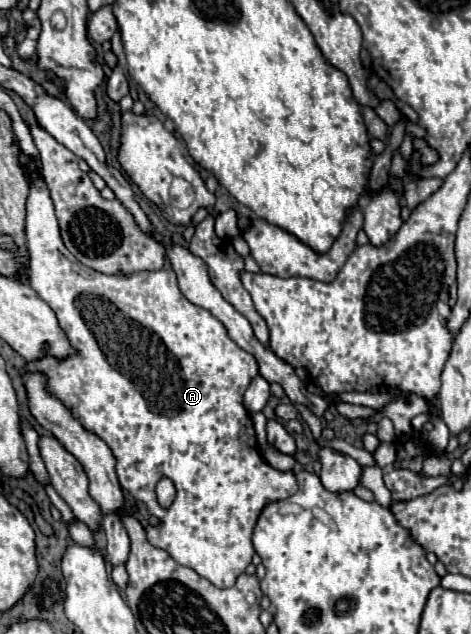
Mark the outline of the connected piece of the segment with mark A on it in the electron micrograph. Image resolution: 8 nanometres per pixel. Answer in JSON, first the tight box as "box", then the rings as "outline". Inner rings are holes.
{"box":[26,180,298,588],"outline":[[[42,180],[30,182],[30,196],[28,196],[28,202],[26,202],[26,240],[28,240],[28,250],[30,250],[30,286],[56,312],[56,318],[58,318],[60,326],[64,328],[70,344],[78,350],[76,356],[66,358],[60,364],[32,364],[30,362],[26,368],[32,370],[32,372],[36,372],[36,370],[44,372],[48,376],[48,392],[54,394],[56,398],[60,398],[74,412],[74,416],[84,424],[84,428],[98,434],[108,444],[108,448],[112,450],[112,454],[116,458],[116,474],[118,474],[120,486],[126,492],[130,492],[136,500],[144,502],[150,508],[152,516],[156,516],[160,520],[156,526],[146,528],[148,542],[156,548],[166,550],[178,564],[196,570],[202,578],[210,580],[214,586],[218,586],[218,588],[234,586],[236,578],[240,574],[244,574],[246,568],[252,562],[252,556],[254,556],[252,528],[254,528],[262,508],[270,502],[284,500],[290,494],[294,494],[294,490],[298,490],[294,472],[274,470],[272,466],[268,466],[260,458],[260,452],[258,452],[252,416],[244,408],[244,392],[250,386],[250,382],[258,376],[258,364],[256,364],[254,356],[248,354],[246,350],[242,350],[228,336],[226,326],[216,316],[212,316],[208,310],[204,310],[200,306],[194,306],[192,302],[188,302],[184,298],[184,294],[178,288],[178,280],[176,280],[174,270],[156,270],[156,272],[142,272],[142,274],[132,274],[132,276],[106,276],[106,274],[98,274],[96,270],[90,270],[88,266],[80,264],[66,250],[66,246],[62,244],[58,220],[56,220],[56,214],[54,214],[54,204],[52,204],[52,200],[48,196],[48,188]],[[162,478],[170,478],[176,486],[176,498],[168,508],[162,508],[156,500],[156,484]]]}

